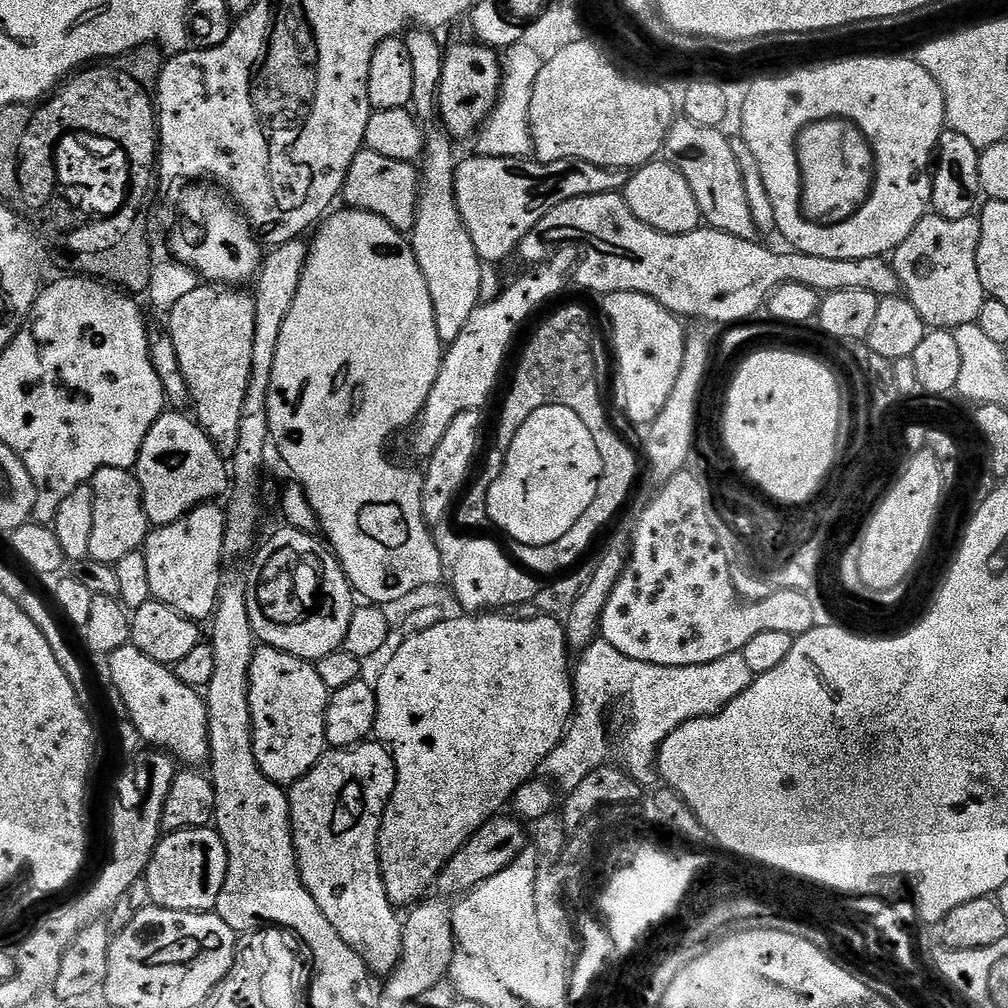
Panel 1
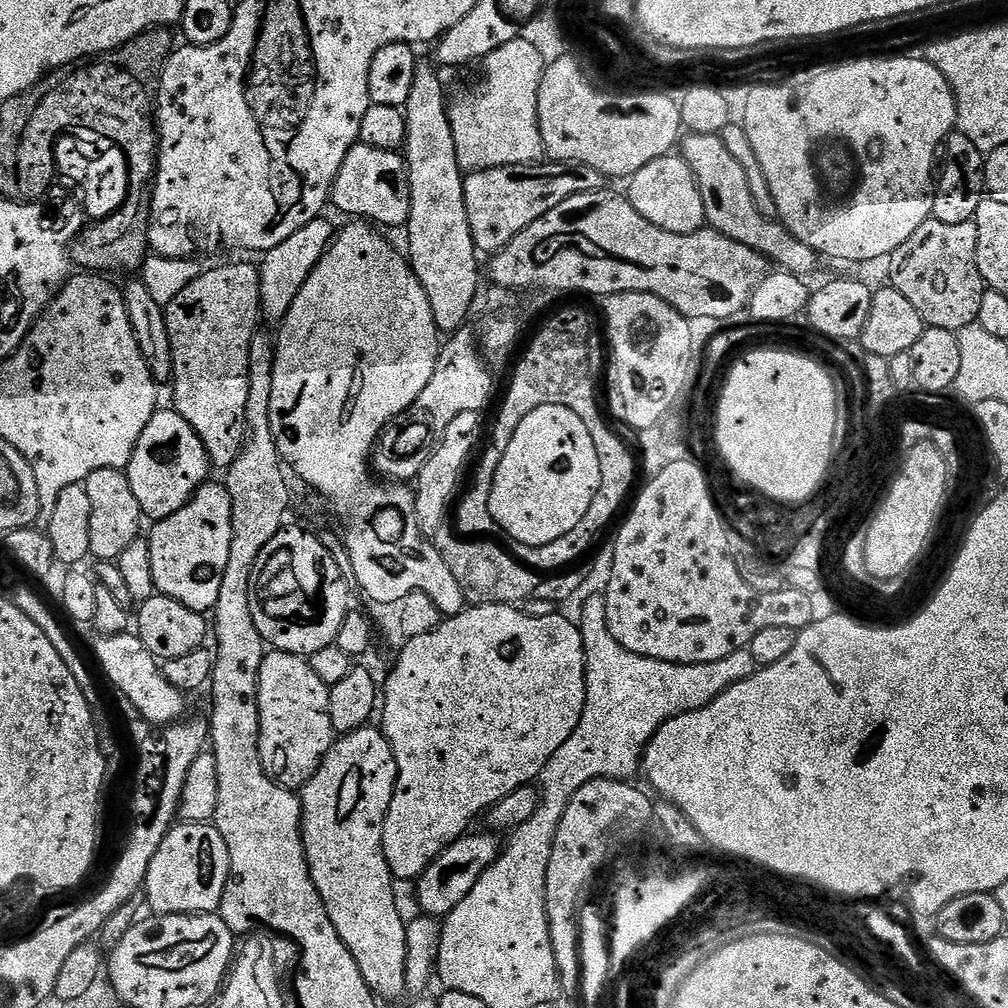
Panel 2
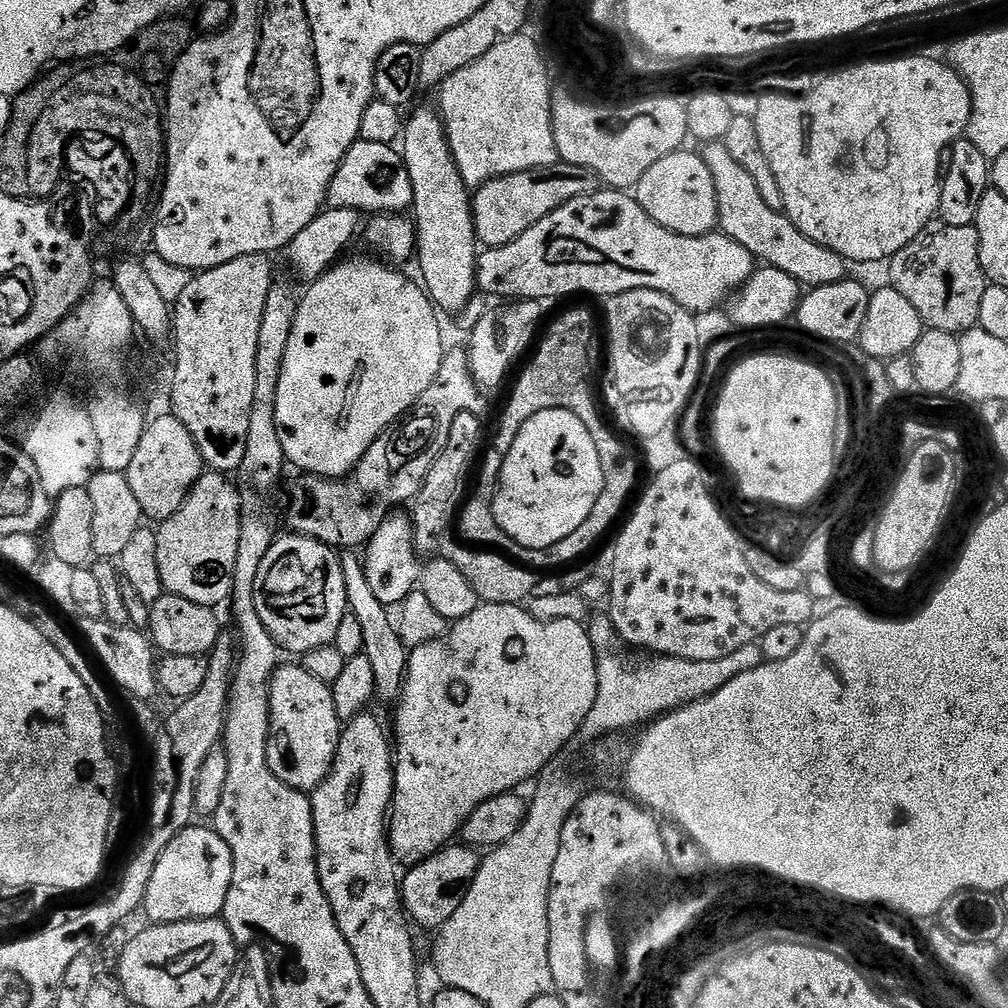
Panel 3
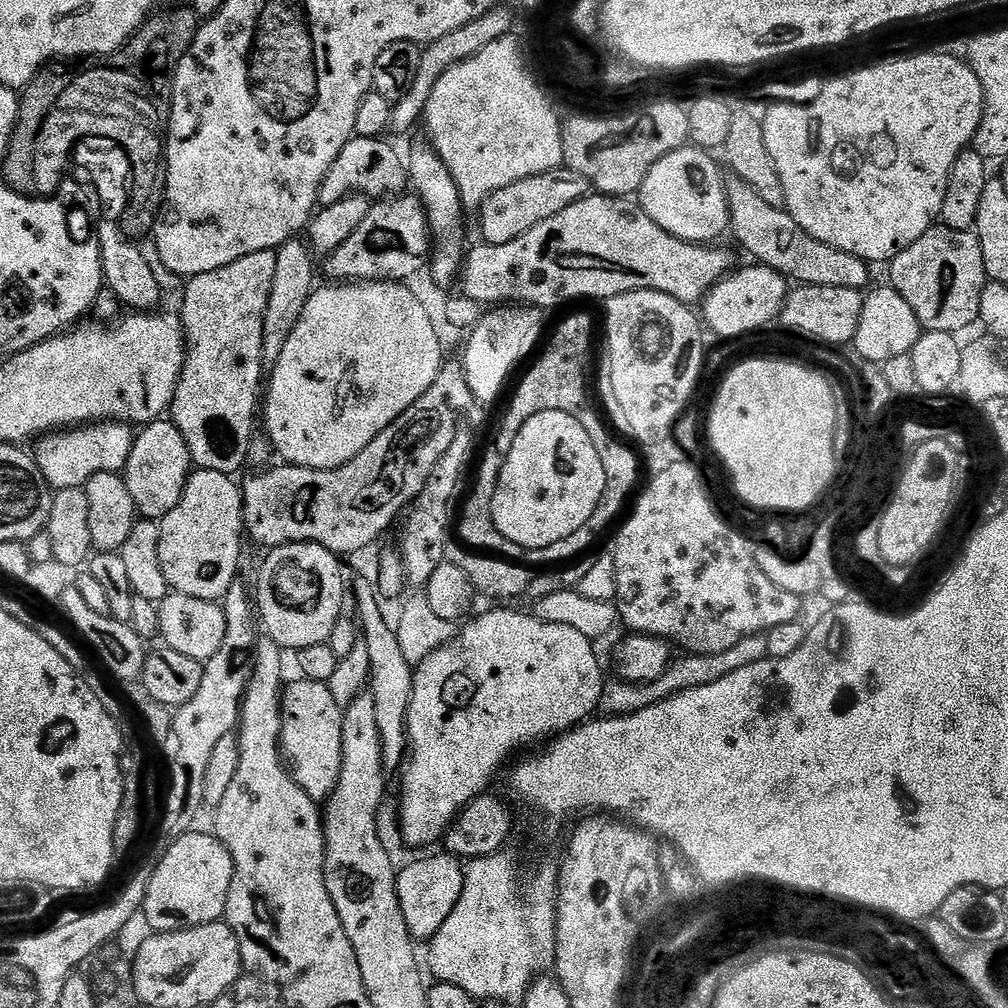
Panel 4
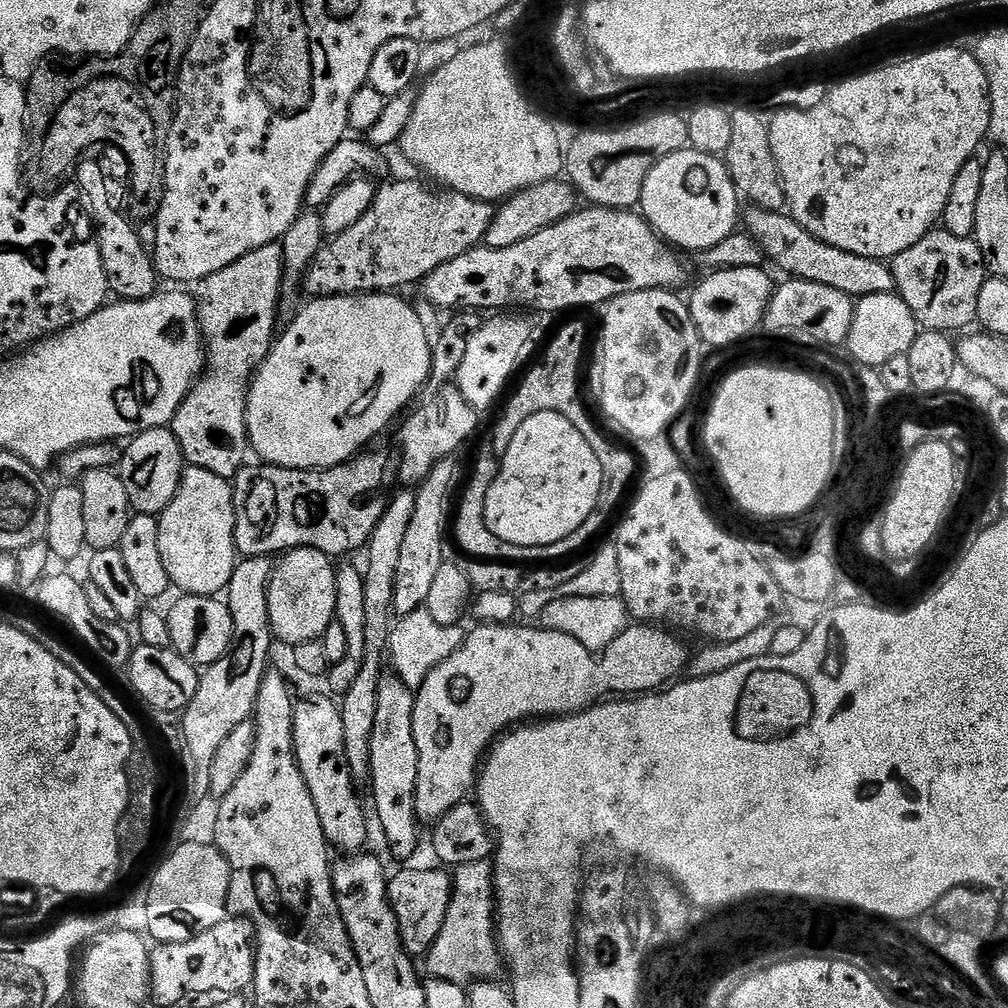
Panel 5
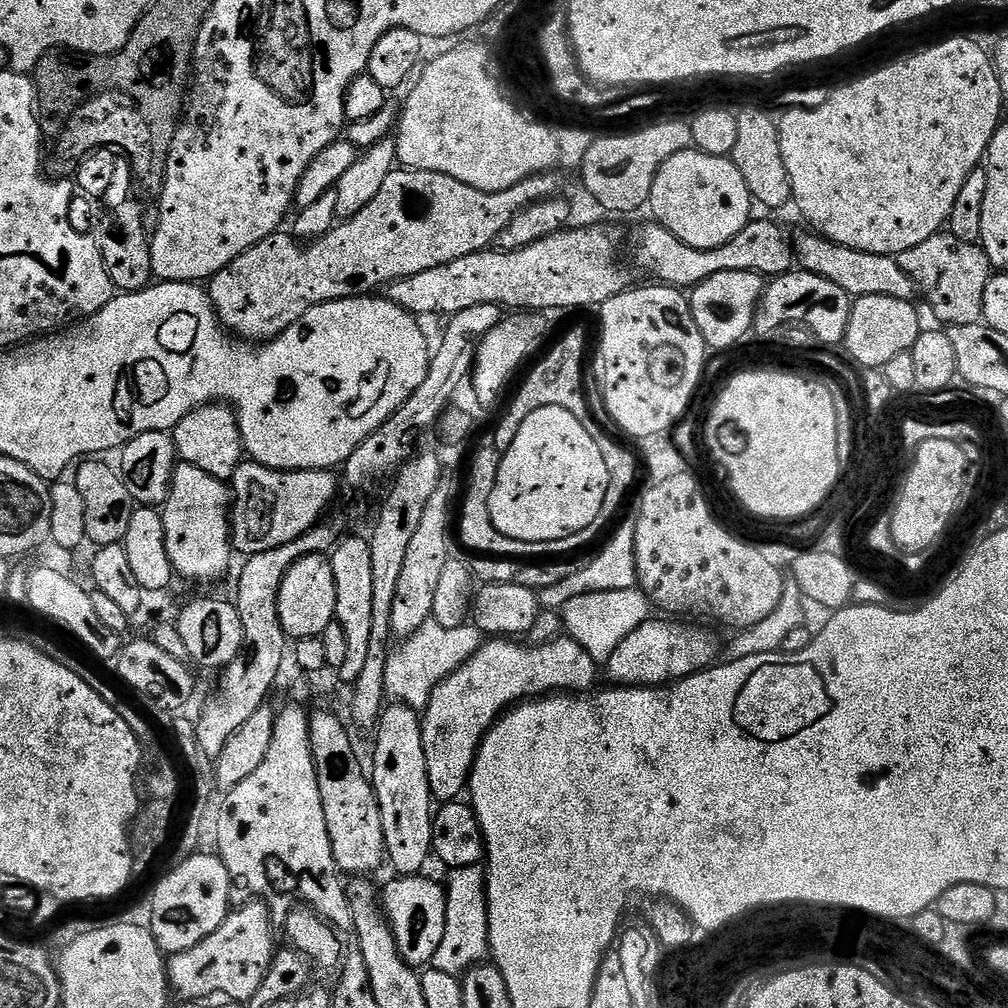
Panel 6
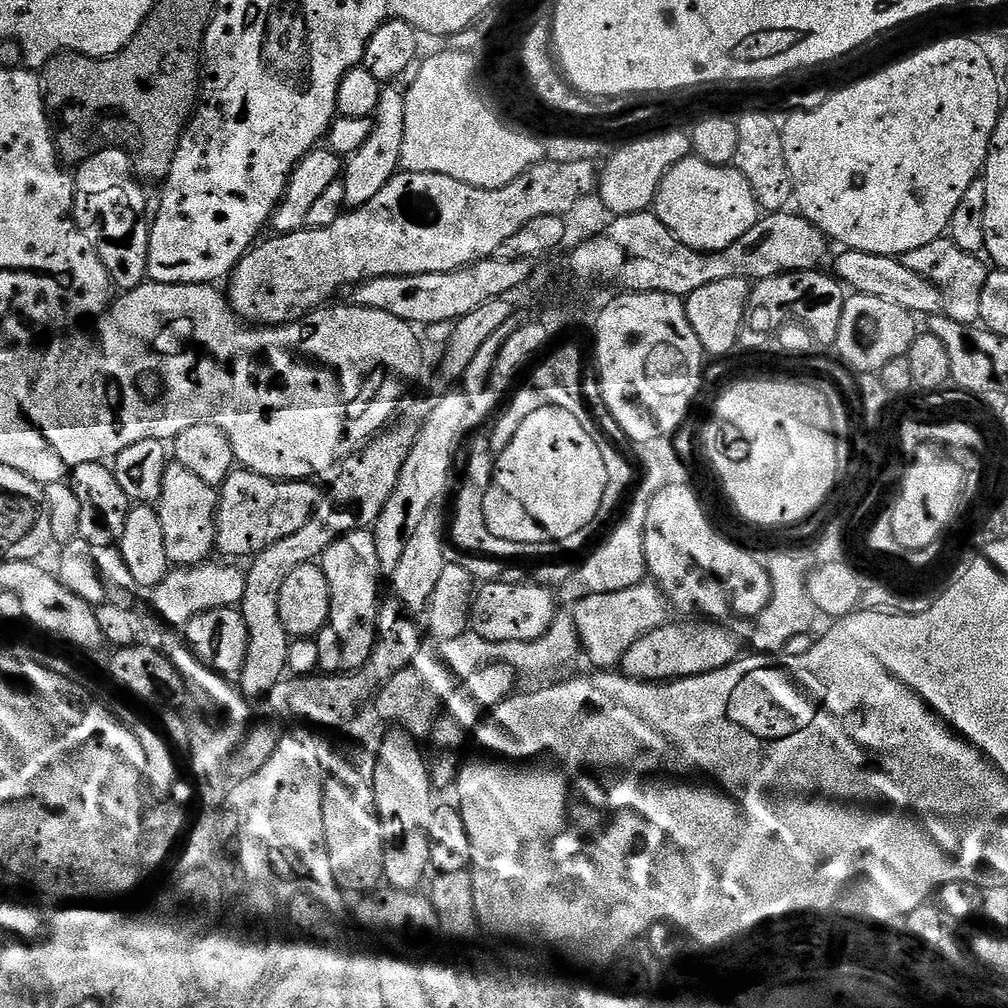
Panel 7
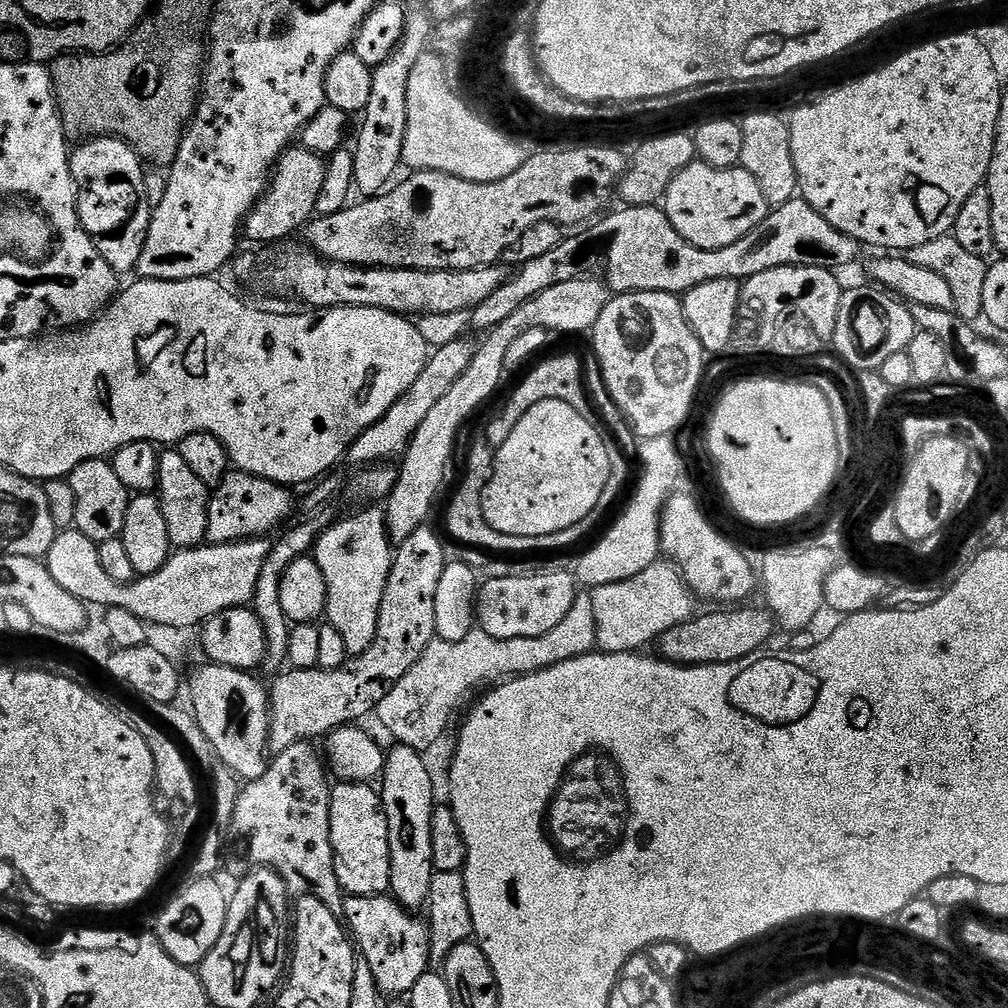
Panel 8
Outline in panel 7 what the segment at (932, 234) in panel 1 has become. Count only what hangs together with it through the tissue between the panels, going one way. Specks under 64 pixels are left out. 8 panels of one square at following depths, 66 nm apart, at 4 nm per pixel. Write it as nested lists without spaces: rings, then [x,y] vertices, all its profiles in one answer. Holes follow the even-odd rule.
[[[951,238],[935,240],[930,246],[918,246],[918,250],[910,250],[902,257],[906,269],[928,279],[941,292],[943,315],[963,324],[976,324],[980,319],[982,286],[986,286],[990,271],[989,265],[980,259],[977,253],[959,248]]]

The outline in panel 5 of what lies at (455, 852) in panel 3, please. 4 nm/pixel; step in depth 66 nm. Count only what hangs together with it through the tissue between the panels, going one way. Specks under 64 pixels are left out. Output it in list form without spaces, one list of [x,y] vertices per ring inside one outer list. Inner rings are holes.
[[[404,866],[400,873],[395,877],[394,875],[388,881],[388,901],[392,903],[392,909],[394,910],[394,914],[398,918],[398,926],[400,927],[400,937],[402,938],[402,942],[404,943],[404,949],[408,951],[408,955],[413,958],[419,958],[419,956],[424,956],[428,951],[431,950],[432,944],[434,945],[440,939],[440,931],[442,930],[442,922],[446,922],[446,910],[450,906],[450,898],[452,897],[452,876],[449,873],[439,872],[444,871],[439,867],[436,868],[406,868],[410,866]]]

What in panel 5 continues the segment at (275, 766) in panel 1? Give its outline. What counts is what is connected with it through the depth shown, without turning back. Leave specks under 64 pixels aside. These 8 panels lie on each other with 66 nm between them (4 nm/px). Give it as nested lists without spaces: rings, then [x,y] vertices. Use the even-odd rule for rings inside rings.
[[[316,696],[294,707],[292,737],[296,743],[296,764],[300,767],[310,798],[318,809],[318,818],[324,827],[324,837],[333,849],[364,850],[368,844],[368,816],[356,793],[357,781],[346,754],[346,734],[342,734],[342,714],[337,701]]]

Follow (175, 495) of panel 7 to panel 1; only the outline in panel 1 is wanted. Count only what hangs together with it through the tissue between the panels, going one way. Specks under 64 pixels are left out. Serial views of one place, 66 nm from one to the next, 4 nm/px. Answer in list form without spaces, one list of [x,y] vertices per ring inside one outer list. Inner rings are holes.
[[[219,503],[199,504],[190,514],[161,528],[153,527],[143,554],[150,577],[152,599],[178,610],[187,620],[204,622],[215,613],[220,598],[220,563],[226,560],[224,535],[228,517]]]

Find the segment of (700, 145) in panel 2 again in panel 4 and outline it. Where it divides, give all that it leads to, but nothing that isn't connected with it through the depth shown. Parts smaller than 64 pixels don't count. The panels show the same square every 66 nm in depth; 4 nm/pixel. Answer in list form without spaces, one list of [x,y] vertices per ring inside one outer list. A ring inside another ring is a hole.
[[[729,179],[727,186],[728,223],[731,235],[736,235],[737,242],[753,256],[751,258],[753,261],[765,264],[767,268],[780,272],[789,281],[795,282],[800,286],[813,284],[814,286],[853,288],[856,291],[865,289],[863,287],[867,284],[870,278],[870,271],[872,271],[867,261],[854,258],[854,254],[843,252],[834,246],[820,244],[814,238],[810,238],[810,234],[806,234],[806,230],[802,230],[802,226],[798,226],[798,222],[794,222],[794,218],[789,212],[784,208],[775,208],[766,202],[762,202],[762,198],[758,198],[756,191],[744,180]]]

